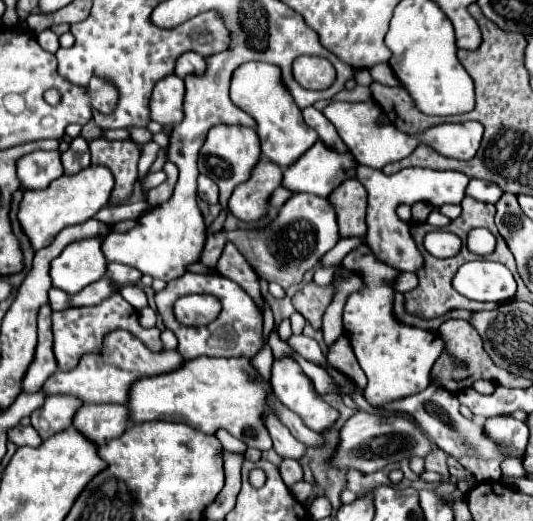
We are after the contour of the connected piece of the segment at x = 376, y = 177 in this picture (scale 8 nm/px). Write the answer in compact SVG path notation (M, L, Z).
M359 165L357 167L357 179L363 183L363 187L369 193L369 205L367 205L367 245L375 253L375 257L397 271L411 271L417 273L423 269L423 255L417 251L417 245L411 237L411 225L401 221L395 213L399 203L415 205L419 201L431 203L431 205L443 205L443 203L455 203L459 205L465 197L465 187L469 183L469 177L459 171L433 171L433 169L421 169L421 167L409 167L401 169L393 175L385 175L379 169L369 169Z

